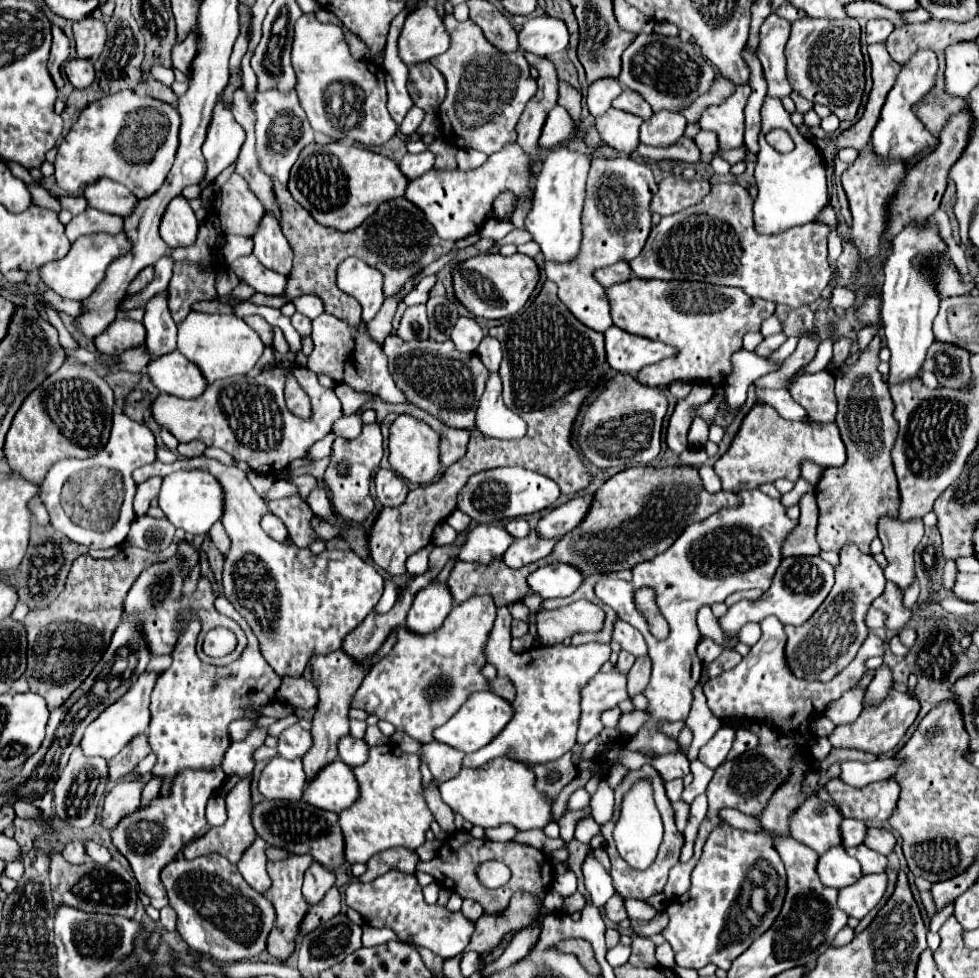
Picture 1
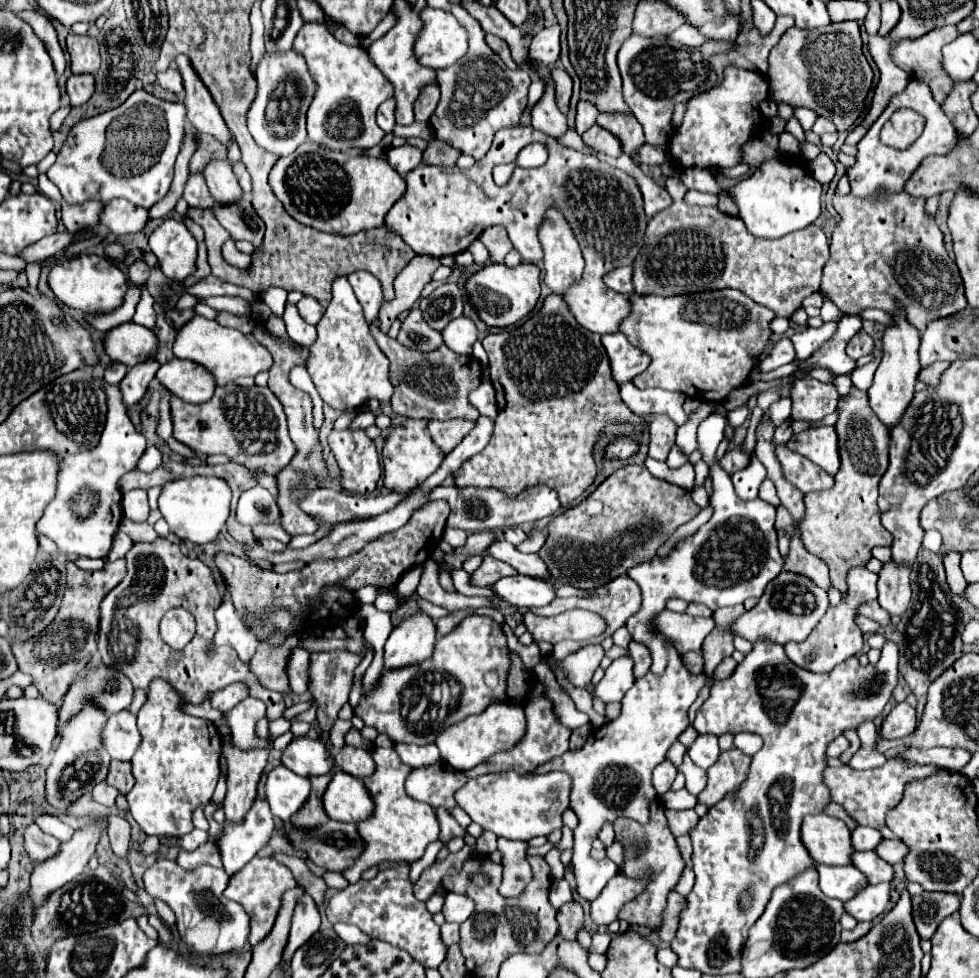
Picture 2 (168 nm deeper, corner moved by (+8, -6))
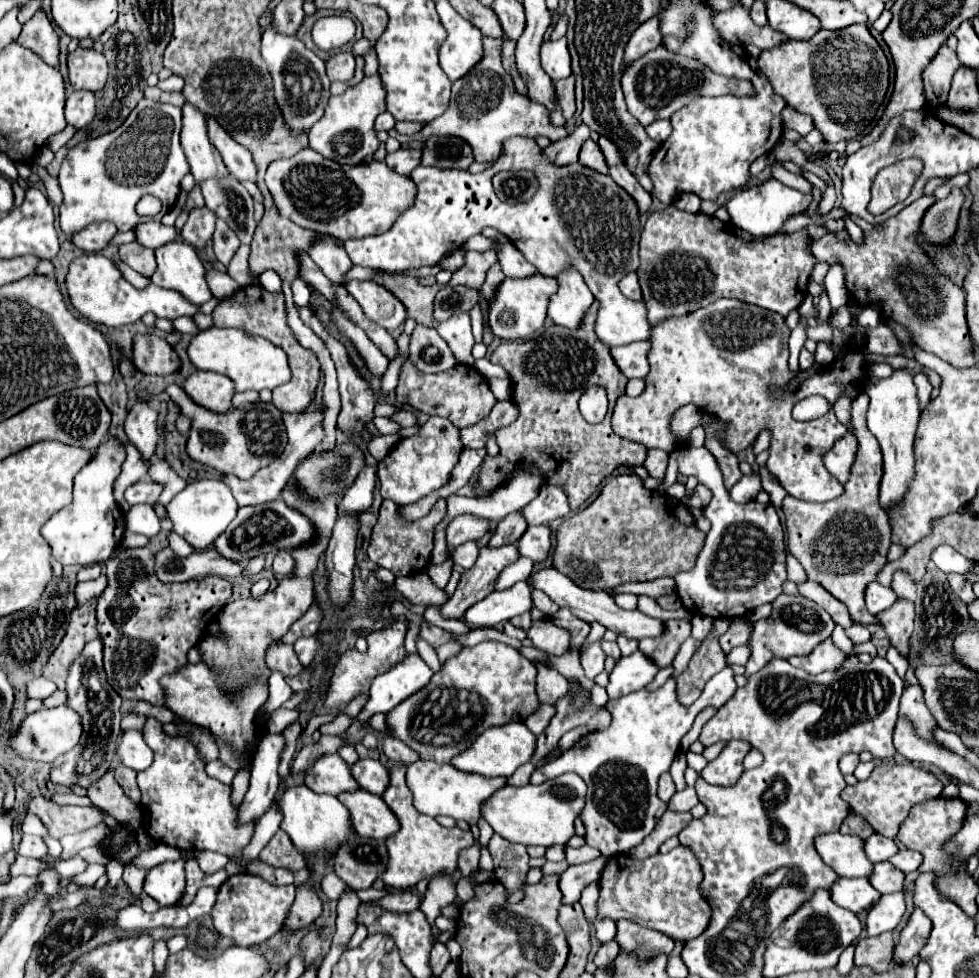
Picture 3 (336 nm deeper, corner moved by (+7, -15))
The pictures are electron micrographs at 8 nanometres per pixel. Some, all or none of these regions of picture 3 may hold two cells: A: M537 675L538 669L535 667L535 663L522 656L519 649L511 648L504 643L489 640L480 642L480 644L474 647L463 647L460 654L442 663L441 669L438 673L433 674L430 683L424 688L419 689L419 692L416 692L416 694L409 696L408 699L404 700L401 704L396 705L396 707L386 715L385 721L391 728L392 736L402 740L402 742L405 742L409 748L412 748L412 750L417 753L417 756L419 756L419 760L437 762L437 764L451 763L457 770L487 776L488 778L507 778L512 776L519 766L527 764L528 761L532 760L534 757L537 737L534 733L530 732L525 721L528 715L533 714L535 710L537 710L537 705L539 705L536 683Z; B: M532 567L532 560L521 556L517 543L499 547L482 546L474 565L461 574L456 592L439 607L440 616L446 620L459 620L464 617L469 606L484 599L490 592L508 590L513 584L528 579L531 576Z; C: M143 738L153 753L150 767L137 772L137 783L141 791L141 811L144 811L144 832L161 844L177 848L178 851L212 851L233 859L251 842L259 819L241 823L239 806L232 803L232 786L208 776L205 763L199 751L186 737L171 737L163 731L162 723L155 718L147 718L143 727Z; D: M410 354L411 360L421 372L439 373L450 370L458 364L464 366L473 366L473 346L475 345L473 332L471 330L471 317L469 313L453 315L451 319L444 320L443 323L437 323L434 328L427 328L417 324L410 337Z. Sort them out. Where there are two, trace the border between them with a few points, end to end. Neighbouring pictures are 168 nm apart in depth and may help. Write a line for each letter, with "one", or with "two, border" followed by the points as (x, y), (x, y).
A: two, border (524, 723), (512, 720), (501, 726), (489, 727), (467, 748), (455, 755), (451, 762)
B: two, border (521, 556), (510, 563), (495, 578), (492, 585), (493, 590)
C: one
D: two, border (435, 328), (448, 346), (459, 363)

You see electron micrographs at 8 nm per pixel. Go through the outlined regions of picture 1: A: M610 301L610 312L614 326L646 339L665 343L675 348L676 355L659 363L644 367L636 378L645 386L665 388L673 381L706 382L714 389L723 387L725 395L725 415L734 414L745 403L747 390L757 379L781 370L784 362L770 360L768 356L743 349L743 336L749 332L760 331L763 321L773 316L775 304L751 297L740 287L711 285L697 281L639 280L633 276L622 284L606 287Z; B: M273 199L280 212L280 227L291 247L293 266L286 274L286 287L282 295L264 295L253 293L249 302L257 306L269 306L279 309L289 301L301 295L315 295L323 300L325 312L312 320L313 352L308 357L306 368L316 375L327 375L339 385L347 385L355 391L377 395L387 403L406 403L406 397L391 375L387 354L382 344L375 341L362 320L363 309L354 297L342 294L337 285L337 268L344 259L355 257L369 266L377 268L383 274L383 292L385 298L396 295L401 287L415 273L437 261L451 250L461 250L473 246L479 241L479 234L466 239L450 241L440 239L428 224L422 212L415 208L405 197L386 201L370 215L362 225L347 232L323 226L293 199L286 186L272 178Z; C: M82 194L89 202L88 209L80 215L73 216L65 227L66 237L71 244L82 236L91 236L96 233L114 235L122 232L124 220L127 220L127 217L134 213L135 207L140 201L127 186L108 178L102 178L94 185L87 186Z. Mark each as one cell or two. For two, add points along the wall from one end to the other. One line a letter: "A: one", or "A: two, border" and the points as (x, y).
A: two, border (741, 347), (731, 357), (733, 370), (724, 380), (723, 386)
B: two, border (325, 312), (341, 317), (352, 326), (357, 326), (361, 319)
C: two, border (89, 206), (94, 210), (107, 212), (124, 219)

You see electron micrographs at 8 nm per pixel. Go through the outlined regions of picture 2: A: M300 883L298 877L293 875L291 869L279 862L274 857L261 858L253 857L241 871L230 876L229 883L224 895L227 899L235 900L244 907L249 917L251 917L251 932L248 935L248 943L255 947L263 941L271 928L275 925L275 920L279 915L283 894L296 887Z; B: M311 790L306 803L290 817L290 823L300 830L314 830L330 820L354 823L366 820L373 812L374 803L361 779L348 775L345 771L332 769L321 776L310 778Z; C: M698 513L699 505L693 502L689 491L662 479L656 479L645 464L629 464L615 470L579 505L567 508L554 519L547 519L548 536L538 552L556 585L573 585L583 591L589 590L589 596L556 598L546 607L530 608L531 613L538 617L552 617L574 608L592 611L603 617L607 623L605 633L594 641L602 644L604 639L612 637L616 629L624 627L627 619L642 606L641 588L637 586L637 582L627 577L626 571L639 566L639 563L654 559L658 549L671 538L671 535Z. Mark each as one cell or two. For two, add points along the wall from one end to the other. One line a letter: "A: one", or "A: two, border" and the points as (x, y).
A: one
B: two, border (335, 769), (321, 798), (322, 808), (329, 820)
C: two, border (625, 575), (616, 576), (606, 583), (594, 586), (589, 590)

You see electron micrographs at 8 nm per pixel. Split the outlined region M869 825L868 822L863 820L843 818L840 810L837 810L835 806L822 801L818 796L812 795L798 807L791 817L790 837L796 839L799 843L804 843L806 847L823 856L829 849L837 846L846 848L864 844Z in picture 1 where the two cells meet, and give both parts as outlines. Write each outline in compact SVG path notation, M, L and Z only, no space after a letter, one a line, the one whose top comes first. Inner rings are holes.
M812 795L807 801L798 807L791 817L790 837L804 843L806 847L813 849L815 853L823 856L829 849L842 846L843 815L835 806L822 801L820 797Z
M843 818L842 828L842 847L856 847L864 844L870 824L863 820Z

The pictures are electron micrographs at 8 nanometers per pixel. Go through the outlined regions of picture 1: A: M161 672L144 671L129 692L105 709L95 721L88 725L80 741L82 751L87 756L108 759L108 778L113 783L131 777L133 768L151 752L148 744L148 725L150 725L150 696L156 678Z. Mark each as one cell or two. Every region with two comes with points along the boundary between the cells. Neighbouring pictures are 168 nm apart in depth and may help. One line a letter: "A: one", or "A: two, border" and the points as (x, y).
A: two, border (145, 734), (141, 733), (136, 736), (108, 760)

